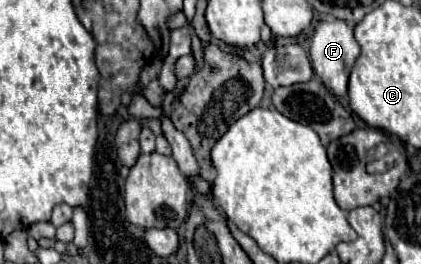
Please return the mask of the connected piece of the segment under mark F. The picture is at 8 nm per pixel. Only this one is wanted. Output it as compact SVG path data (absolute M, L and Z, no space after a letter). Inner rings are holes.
M321 19L317 21L313 35L311 35L311 45L309 45L309 55L311 55L311 65L317 77L323 81L325 87L329 87L337 97L347 95L347 83L349 83L349 73L359 57L361 47L353 37L353 27L347 25L343 19Z

